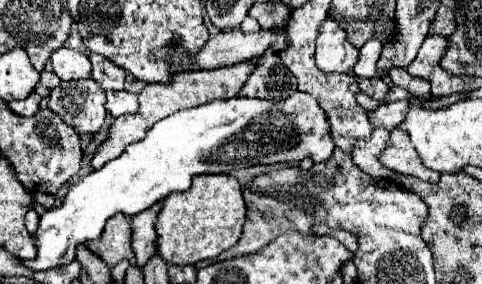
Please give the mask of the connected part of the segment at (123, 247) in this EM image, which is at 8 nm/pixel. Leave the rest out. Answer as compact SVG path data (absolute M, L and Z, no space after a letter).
M114 214L114 218L106 222L102 236L98 240L86 242L86 246L110 268L114 268L122 258L134 262L134 254L130 248L130 234L132 234L130 218L124 214Z

